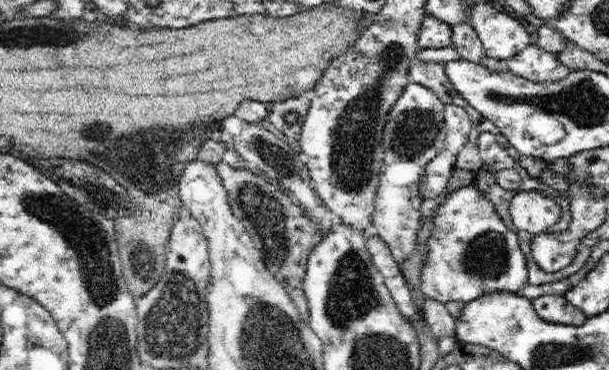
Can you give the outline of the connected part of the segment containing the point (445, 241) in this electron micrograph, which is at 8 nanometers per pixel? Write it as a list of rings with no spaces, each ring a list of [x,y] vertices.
[[[472,183],[447,194],[445,204],[435,211],[433,232],[428,240],[427,261],[423,265],[419,284],[427,298],[445,304],[459,300],[470,302],[480,295],[493,292],[509,290],[521,293],[522,287],[528,283],[528,267],[516,232],[507,230],[507,226],[495,212],[495,207]]]

